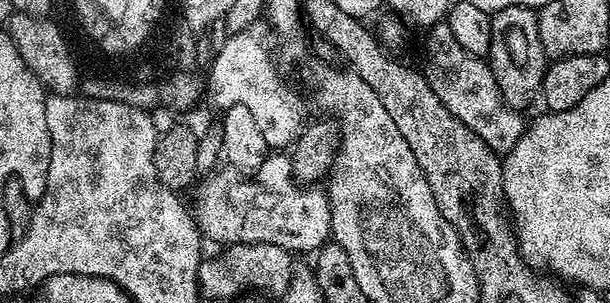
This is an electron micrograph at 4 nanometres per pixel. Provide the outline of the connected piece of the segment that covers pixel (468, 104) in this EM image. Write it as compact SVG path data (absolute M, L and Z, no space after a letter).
M446 21L436 23L426 35L421 70L433 93L441 97L441 105L445 105L445 109L449 109L449 113L453 113L457 121L469 125L469 129L473 129L473 133L477 133L477 137L481 137L481 141L489 145L489 149L496 153L511 151L523 135L525 119L522 119L524 116L512 109L501 97L497 81L491 72L490 62L466 50L453 37Z

